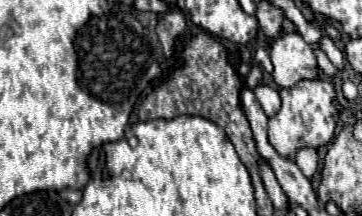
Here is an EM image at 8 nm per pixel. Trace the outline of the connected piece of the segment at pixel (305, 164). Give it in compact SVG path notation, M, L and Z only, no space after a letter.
M302 147L295 155L295 163L299 165L299 169L303 171L305 177L313 177L319 165L319 157L317 157L317 149L313 147Z

